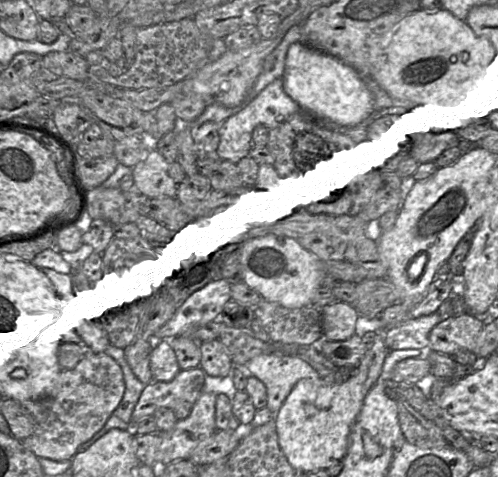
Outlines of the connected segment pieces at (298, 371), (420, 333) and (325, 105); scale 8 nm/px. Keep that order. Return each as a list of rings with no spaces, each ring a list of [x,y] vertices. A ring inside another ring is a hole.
[[[260,354],[245,365],[249,375],[259,379],[266,387],[267,405],[275,418],[295,384],[303,379],[319,379],[318,372],[299,357],[281,354]]]
[[[436,311],[433,314],[408,319],[386,329],[385,344],[388,350],[419,349],[428,351],[431,330],[445,318]]]
[[[305,43],[290,45],[282,77],[284,91],[299,106],[344,127],[355,127],[373,112],[372,94],[350,65]]]

